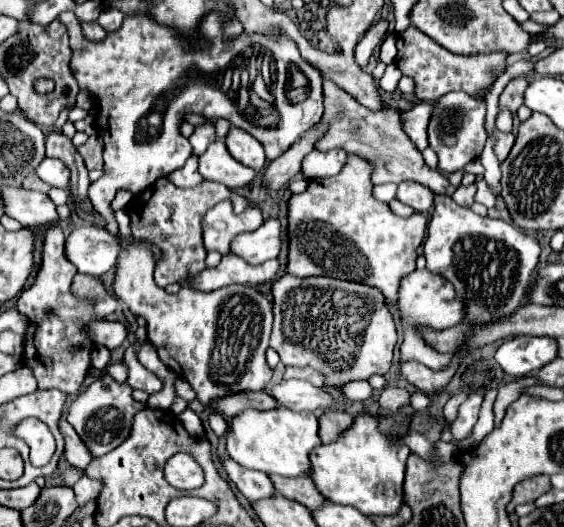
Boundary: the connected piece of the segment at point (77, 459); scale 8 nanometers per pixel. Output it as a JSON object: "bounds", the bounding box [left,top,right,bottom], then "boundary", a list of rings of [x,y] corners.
{"bounds":[60,418,94,470],"boundary":[[[66,418],[60,420],[60,430],[62,430],[64,438],[66,438],[66,450],[64,450],[66,460],[68,460],[74,468],[80,468],[80,470],[86,468],[86,466],[94,460],[94,456],[88,452],[88,448],[84,448],[80,436],[78,436],[76,430],[66,422]]]}

